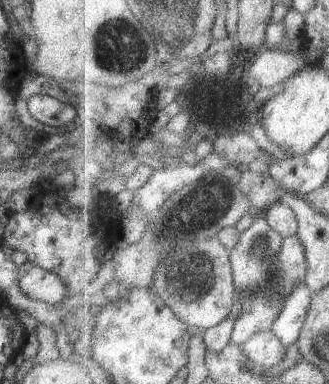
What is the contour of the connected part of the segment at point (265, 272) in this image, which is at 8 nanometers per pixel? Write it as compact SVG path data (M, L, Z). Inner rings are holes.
M264 216L257 217L253 227L242 232L240 242L232 249L232 262L238 296L242 301L242 314L236 321L232 341L245 345L259 332L274 329L277 318L282 314L285 305L273 289L271 275L280 267L280 253L285 245L285 237L269 223Z

